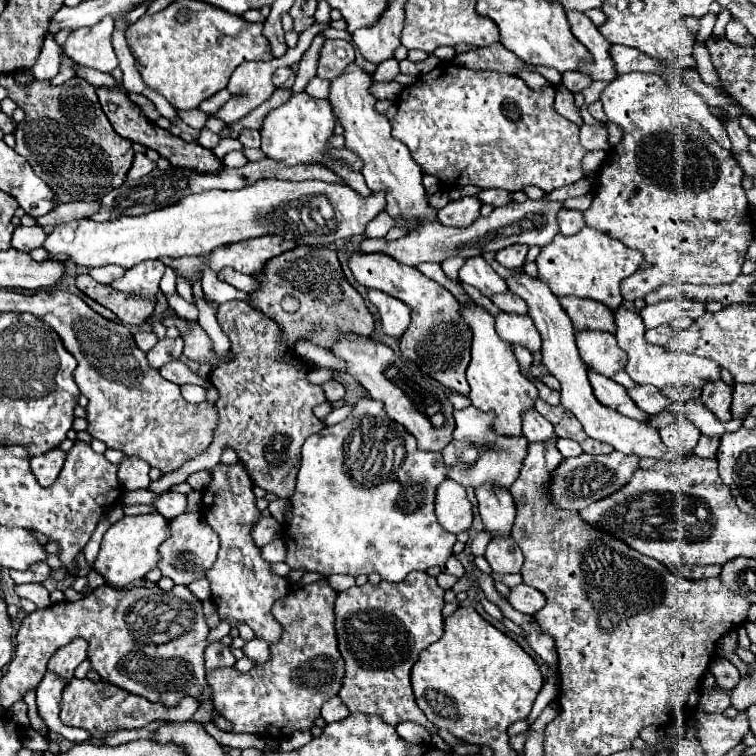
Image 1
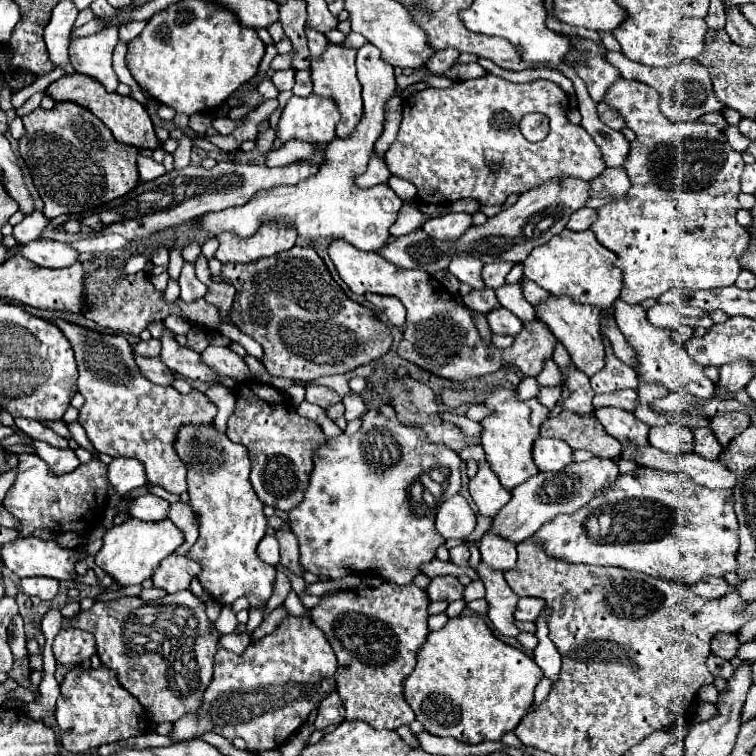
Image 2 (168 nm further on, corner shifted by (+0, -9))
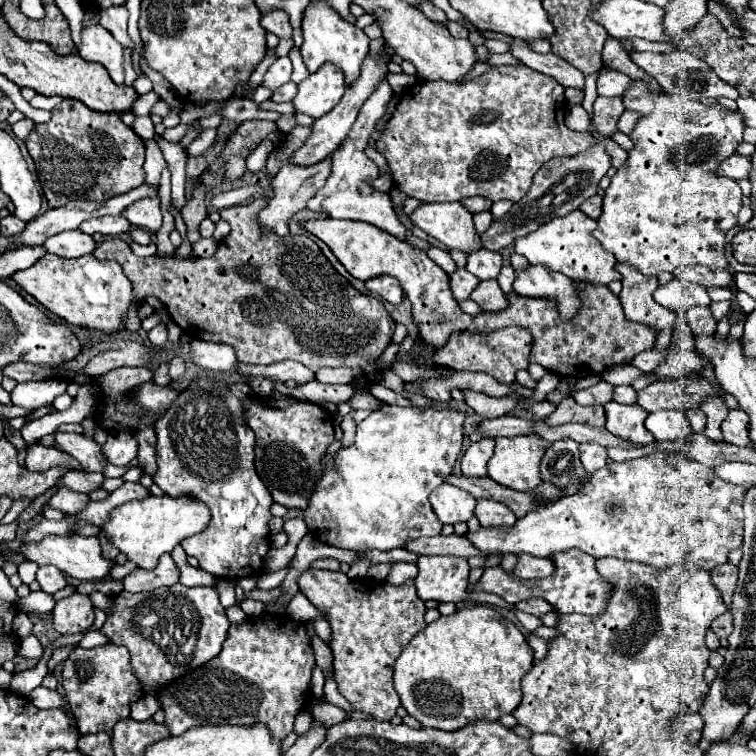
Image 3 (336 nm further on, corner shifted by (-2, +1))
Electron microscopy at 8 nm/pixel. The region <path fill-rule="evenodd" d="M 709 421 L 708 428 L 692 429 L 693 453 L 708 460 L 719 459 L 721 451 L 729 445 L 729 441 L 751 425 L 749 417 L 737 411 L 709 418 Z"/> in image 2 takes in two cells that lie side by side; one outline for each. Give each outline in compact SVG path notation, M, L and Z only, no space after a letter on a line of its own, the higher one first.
M737 411L709 418L709 421L710 425L708 427L711 431L714 431L717 442L723 448L726 448L730 440L733 440L735 436L741 434L751 425L749 417Z
M709 427L694 428L692 429L692 434L694 436L694 454L698 454L708 460L719 459L719 455L724 448L717 442L714 431L711 431Z

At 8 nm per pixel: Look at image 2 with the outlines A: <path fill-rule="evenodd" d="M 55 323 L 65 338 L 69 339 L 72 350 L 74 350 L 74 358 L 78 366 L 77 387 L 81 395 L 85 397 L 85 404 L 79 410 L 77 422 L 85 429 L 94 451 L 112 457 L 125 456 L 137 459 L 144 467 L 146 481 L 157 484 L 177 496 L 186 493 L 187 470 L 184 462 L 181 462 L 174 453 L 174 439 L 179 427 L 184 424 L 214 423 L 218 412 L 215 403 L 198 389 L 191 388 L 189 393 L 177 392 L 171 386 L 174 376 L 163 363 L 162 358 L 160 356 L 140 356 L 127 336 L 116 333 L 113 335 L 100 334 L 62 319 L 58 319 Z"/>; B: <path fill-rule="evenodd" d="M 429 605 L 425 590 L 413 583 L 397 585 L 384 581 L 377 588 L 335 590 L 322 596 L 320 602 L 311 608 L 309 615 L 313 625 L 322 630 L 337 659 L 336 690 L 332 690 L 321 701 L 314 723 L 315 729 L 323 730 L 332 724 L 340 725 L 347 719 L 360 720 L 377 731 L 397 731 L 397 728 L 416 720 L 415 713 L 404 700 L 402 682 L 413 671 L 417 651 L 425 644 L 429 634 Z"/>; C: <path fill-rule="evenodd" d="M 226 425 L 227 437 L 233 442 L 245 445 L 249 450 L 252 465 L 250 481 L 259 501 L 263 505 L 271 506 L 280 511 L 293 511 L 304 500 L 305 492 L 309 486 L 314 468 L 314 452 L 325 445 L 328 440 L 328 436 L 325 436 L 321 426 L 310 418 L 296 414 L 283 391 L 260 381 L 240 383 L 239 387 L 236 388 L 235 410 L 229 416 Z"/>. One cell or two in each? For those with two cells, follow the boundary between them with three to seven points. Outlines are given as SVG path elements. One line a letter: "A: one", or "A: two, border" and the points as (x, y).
A: two, border (133, 348), (131, 352), (138, 371), (153, 383), (170, 385)
B: two, border (336, 690), (344, 709), (345, 718)
C: one

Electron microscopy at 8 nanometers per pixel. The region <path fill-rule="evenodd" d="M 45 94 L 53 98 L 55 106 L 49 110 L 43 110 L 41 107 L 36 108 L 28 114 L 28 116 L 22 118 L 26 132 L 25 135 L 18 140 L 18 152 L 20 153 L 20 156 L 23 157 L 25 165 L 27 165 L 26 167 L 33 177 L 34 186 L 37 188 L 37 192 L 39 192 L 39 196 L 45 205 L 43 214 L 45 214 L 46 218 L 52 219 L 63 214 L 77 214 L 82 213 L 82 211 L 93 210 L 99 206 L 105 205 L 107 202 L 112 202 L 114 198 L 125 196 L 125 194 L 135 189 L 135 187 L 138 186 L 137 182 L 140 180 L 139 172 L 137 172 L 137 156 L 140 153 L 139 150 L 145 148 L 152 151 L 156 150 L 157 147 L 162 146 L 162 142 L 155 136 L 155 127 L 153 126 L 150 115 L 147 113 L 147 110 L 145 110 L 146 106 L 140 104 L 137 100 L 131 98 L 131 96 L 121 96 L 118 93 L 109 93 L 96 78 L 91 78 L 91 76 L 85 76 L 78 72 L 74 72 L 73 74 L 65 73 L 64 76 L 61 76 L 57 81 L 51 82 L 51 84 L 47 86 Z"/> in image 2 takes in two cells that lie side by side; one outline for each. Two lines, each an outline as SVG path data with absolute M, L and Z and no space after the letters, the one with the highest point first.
M74 72L64 74L57 81L51 82L45 90L47 96L51 96L56 102L74 102L78 106L90 110L97 119L107 126L113 137L125 145L133 146L137 149L156 150L162 146L162 142L157 139L155 127L150 115L145 110L146 106L131 98L131 96L121 96L118 93L109 93L96 78L85 76Z
M56 102L49 110L36 108L28 116L24 116L22 122L26 132L18 140L18 152L33 177L34 186L45 205L43 214L47 219L93 210L112 202L114 198L125 196L138 186L140 177L137 172L137 156L140 149L118 142L107 126L90 110L74 102Z

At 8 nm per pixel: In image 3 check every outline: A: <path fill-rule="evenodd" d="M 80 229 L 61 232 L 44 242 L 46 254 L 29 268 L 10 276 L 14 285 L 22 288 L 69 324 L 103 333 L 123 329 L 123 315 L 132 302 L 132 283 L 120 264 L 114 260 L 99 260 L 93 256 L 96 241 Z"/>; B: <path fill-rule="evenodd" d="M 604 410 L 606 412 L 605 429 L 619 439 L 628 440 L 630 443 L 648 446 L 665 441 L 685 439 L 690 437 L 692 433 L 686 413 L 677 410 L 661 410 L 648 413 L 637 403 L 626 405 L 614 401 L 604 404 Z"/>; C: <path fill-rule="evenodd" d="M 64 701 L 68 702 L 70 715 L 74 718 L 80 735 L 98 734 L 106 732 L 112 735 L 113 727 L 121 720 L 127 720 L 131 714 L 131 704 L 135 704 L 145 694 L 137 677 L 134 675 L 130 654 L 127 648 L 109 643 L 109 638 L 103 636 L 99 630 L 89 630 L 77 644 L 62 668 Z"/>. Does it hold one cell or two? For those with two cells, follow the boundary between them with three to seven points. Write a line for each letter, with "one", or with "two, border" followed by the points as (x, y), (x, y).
A: two, border (46, 253), (54, 253), (62, 257), (78, 257), (86, 253), (92, 253)
B: two, border (648, 413), (643, 423), (655, 442)
C: two, border (108, 643), (87, 649), (77, 645)

